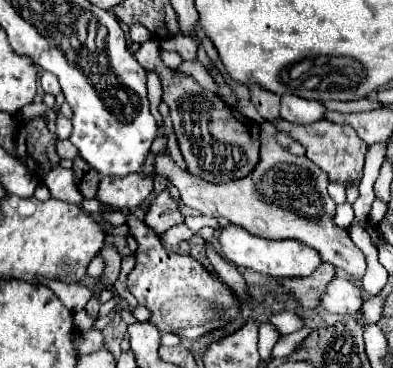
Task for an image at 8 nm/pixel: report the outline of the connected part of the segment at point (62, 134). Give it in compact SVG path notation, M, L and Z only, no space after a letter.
M54 107L54 111L56 111L56 135L58 135L60 139L68 139L70 131L72 131L72 125L70 125L70 121L60 113L60 107Z

